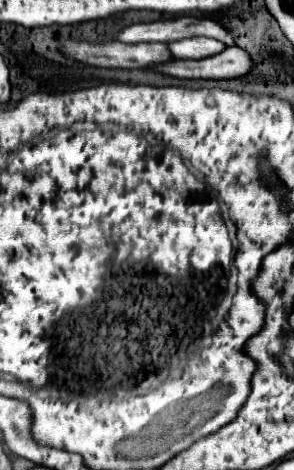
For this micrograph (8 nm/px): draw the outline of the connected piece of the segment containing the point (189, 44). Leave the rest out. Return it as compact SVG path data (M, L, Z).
M188 37L188 39L172 41L166 45L172 57L176 59L202 59L202 57L220 53L226 47L222 41L210 39L210 37Z

